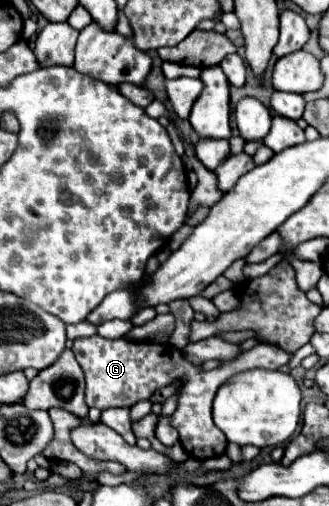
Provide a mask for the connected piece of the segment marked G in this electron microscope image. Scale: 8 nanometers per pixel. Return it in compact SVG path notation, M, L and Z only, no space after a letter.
M98 334L90 336L90 338L76 338L72 352L86 376L86 404L90 408L92 406L100 408L100 410L132 408L136 402L150 398L156 390L176 384L178 392L180 392L180 402L178 402L176 412L170 422L180 434L182 448L190 456L196 456L196 460L220 456L226 452L226 446L228 446L226 436L212 422L212 400L214 400L220 384L230 380L234 374L250 370L250 368L278 370L278 368L286 366L290 360L290 354L284 352L282 348L260 342L252 350L242 352L234 362L228 362L228 366L220 366L216 370L202 370L196 364L186 362L182 350L178 350L172 344L132 342L126 338L106 340Z

